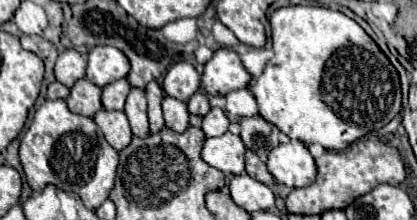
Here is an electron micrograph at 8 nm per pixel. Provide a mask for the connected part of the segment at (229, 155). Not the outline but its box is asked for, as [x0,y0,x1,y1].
[202,132,244,176]

